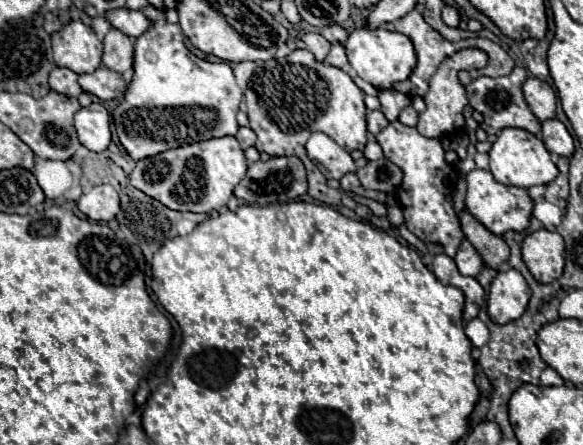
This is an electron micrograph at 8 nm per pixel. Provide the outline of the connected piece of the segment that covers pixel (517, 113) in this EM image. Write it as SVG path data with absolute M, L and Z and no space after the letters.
M513 55L513 57L515 57L515 69L509 75L505 75L505 77L477 77L467 85L469 105L485 117L483 129L487 133L495 133L505 127L519 127L519 129L525 129L525 131L541 137L541 123L529 109L527 101L523 97L523 89L521 89L527 79L525 63L523 63L521 55Z

